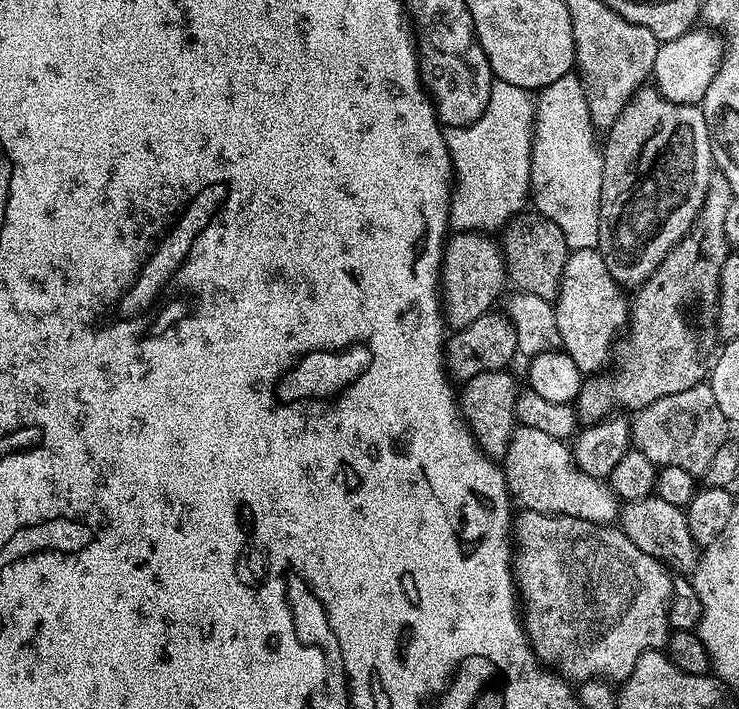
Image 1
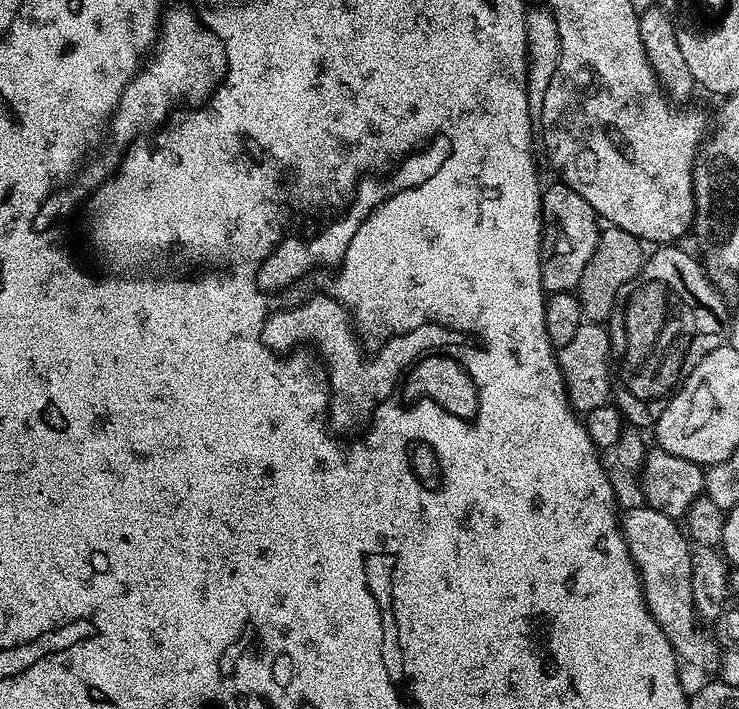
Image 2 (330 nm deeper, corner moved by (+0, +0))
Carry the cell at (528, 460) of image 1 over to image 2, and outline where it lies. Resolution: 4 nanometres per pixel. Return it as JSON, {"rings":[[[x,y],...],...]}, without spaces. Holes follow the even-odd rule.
{"rings":[[[641,506],[623,513],[620,531],[628,543],[628,552],[640,574],[640,587],[644,589],[644,601],[650,614],[666,638],[670,638],[677,657],[685,665],[693,664],[704,672],[715,673],[722,655],[721,645],[711,631],[698,623],[694,598],[692,597],[692,554],[685,529],[657,508]]]}

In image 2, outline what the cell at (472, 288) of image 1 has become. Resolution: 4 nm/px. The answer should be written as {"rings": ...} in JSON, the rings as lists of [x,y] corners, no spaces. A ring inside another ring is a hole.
{"rings":[[[563,182],[555,183],[543,189],[541,201],[545,221],[556,220],[556,228],[547,229],[546,255],[542,260],[542,282],[544,291],[548,294],[579,289],[582,270],[586,270],[586,262],[594,258],[594,250],[602,231],[602,221],[590,202],[586,202],[586,198],[578,194],[578,190],[570,190],[570,186]]]}

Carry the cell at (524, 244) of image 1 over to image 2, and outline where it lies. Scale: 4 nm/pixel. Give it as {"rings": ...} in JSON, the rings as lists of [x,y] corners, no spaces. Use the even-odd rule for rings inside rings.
{"rings":[[[608,226],[601,231],[594,258],[586,262],[586,270],[582,270],[578,289],[580,308],[584,312],[585,321],[604,322],[616,311],[626,286],[631,285],[642,270],[646,259],[644,248],[641,240],[621,228]]]}

